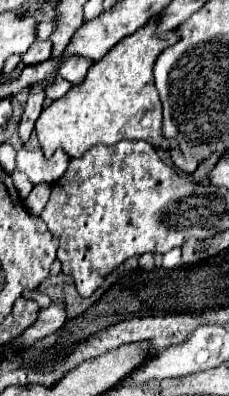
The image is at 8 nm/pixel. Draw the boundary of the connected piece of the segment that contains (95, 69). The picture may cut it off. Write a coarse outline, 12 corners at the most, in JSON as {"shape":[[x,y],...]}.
{"shape":[[153,17],[47,105],[45,157],[163,137]]}

